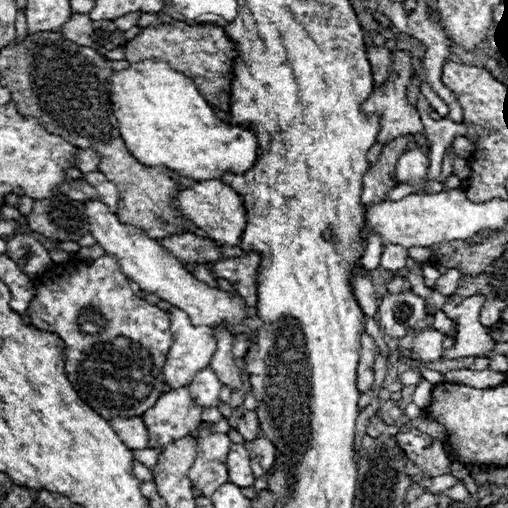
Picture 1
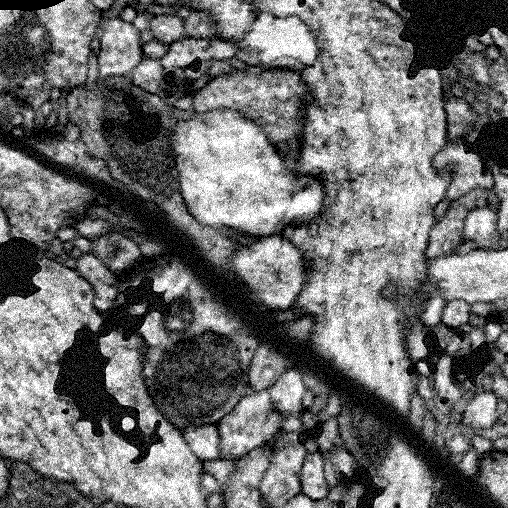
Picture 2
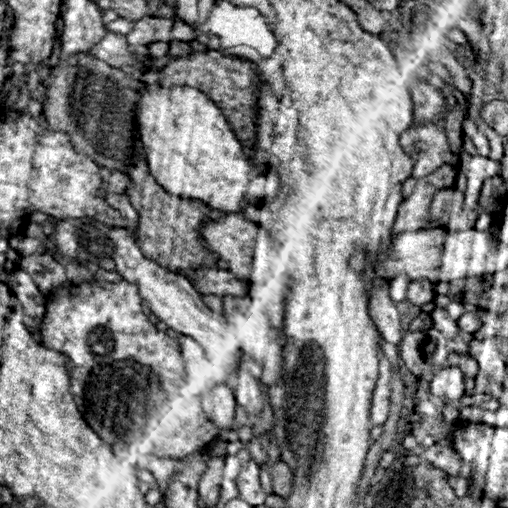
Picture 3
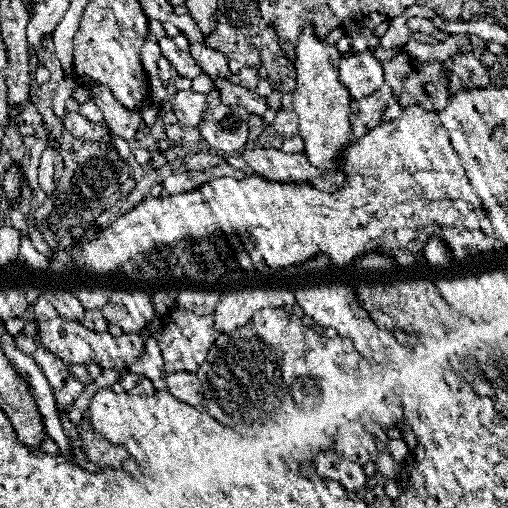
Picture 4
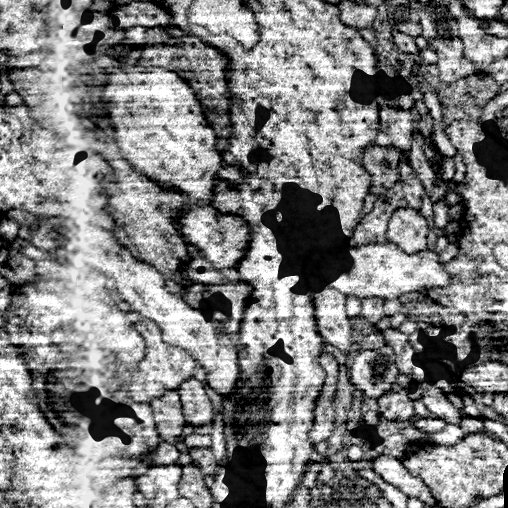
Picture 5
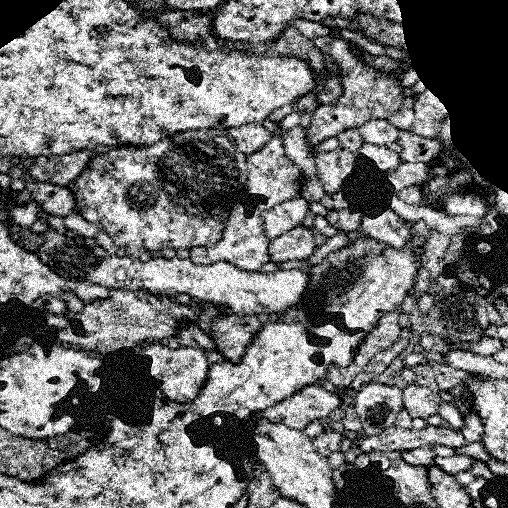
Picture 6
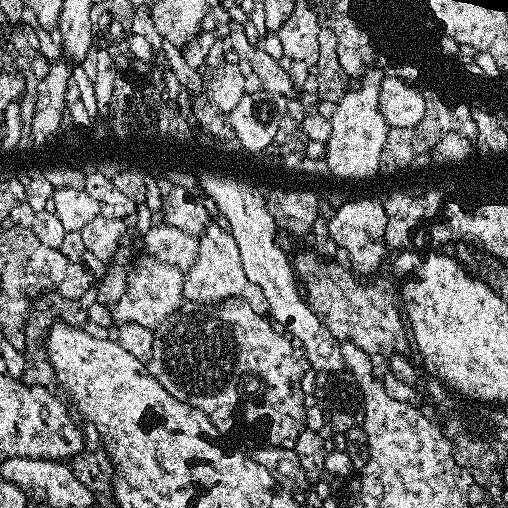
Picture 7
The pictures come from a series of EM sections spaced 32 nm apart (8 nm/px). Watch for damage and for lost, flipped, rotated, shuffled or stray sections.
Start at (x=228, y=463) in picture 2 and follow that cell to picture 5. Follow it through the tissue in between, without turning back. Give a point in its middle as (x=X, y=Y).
(x=114, y=468)

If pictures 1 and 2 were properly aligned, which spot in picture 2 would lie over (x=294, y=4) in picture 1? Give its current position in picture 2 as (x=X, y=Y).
(x=375, y=48)

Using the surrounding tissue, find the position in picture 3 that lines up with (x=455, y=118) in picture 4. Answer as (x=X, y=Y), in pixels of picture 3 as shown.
(x=387, y=124)

